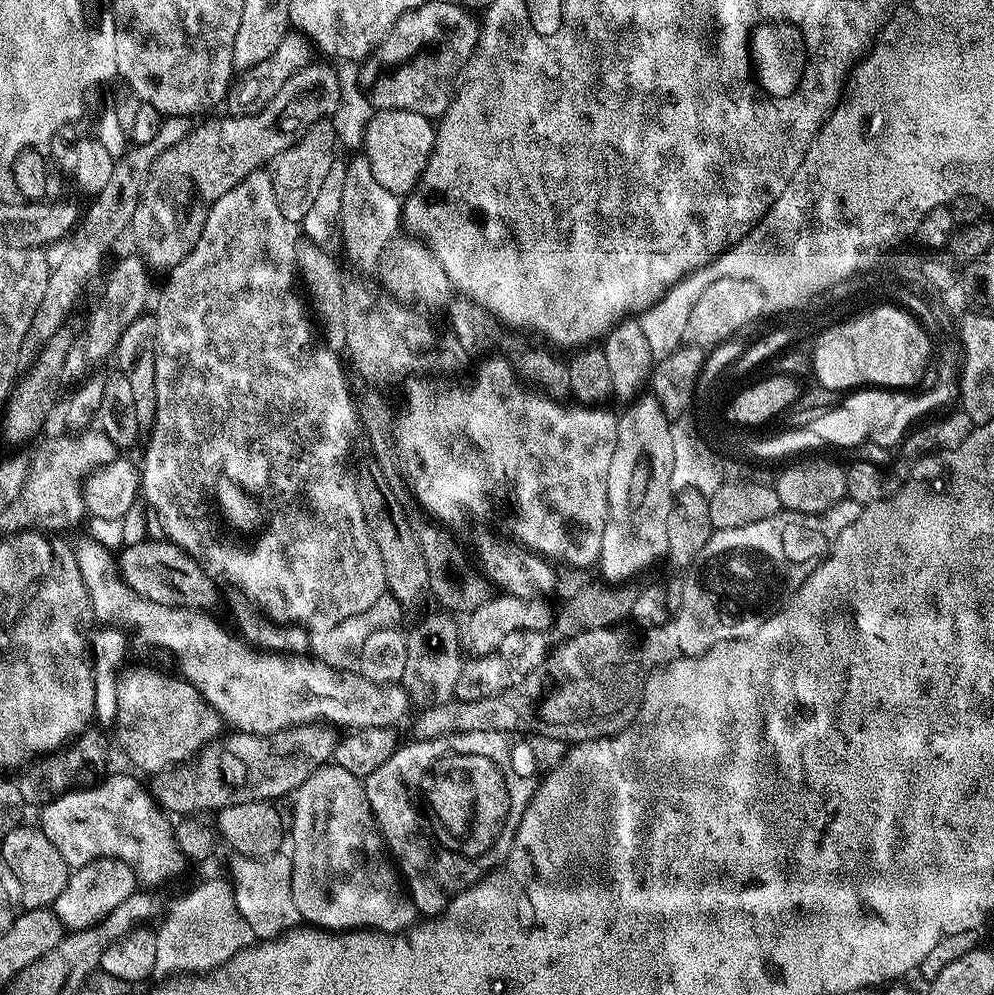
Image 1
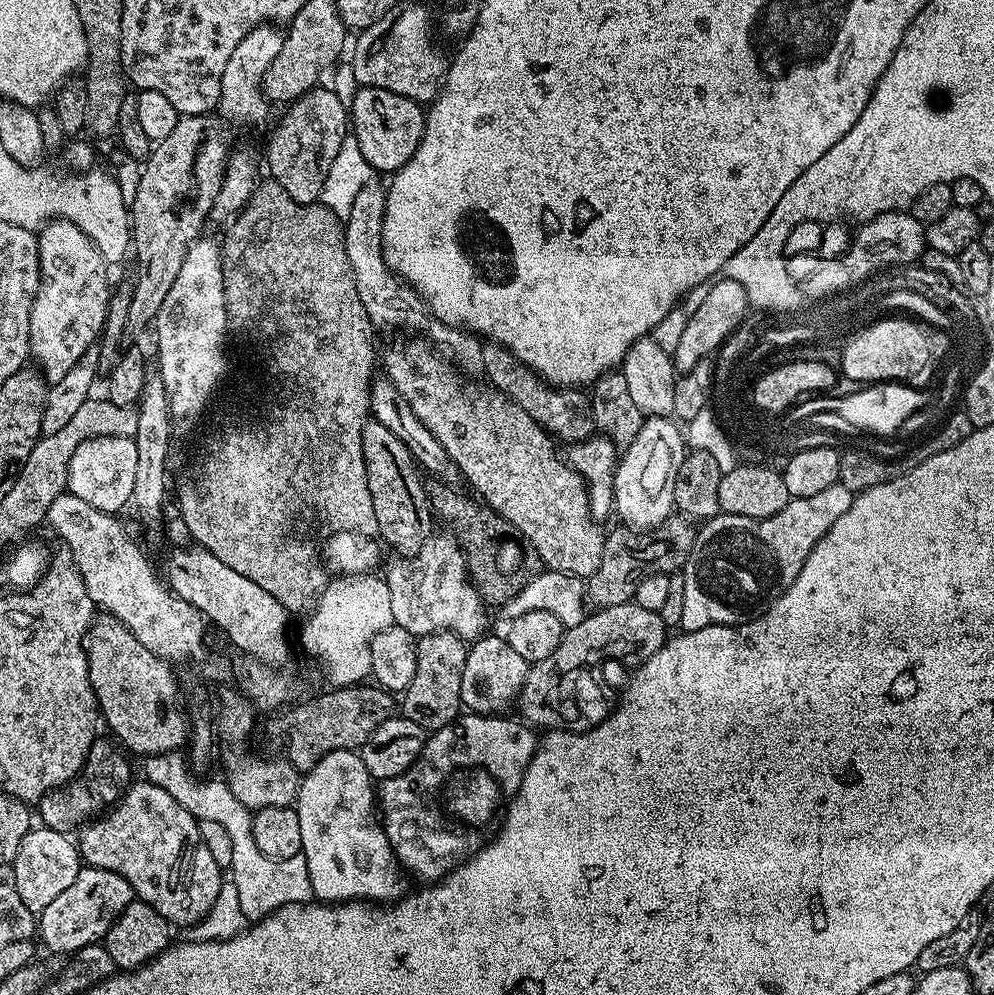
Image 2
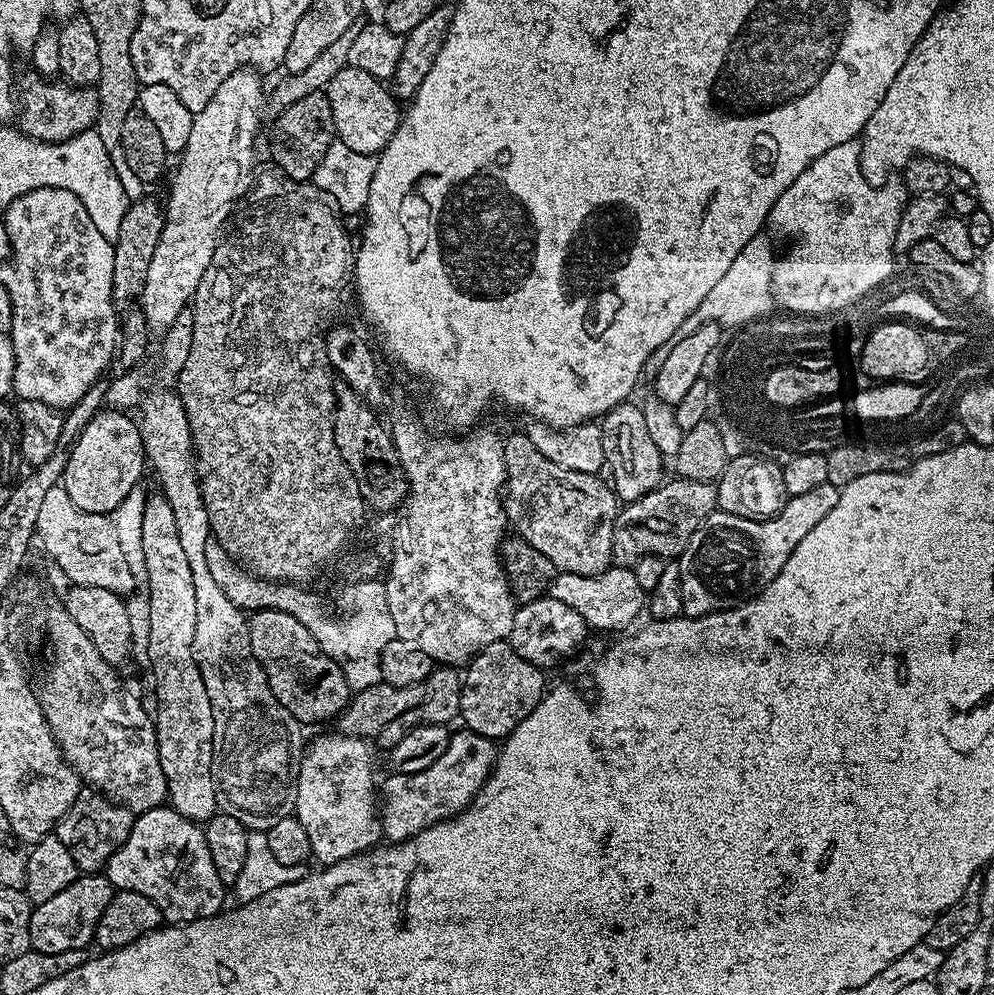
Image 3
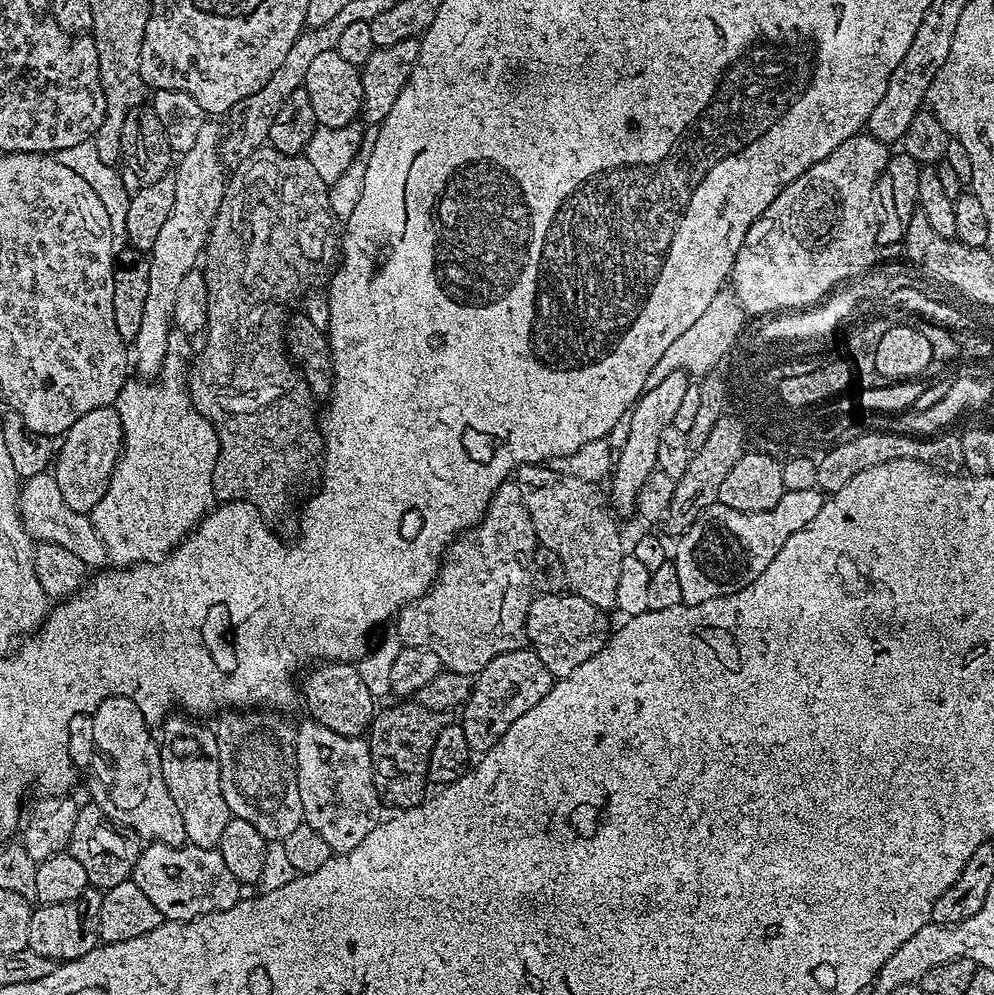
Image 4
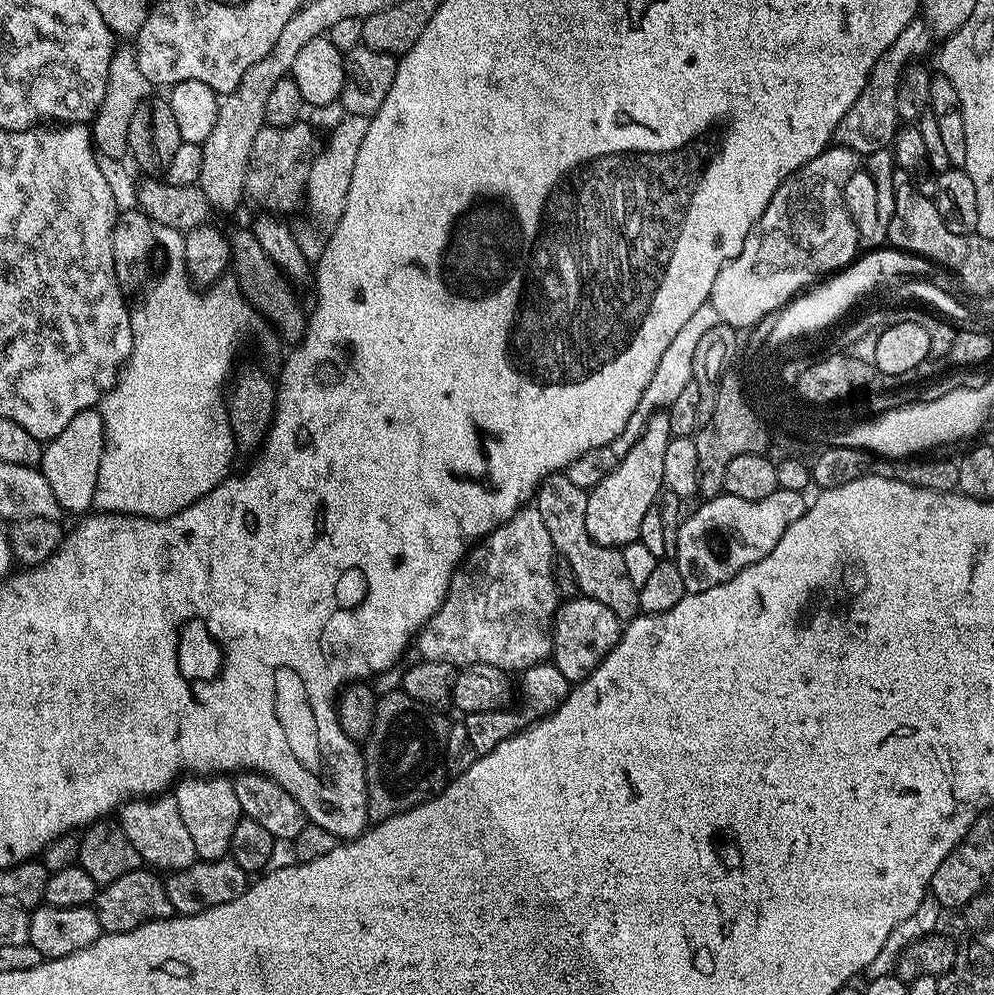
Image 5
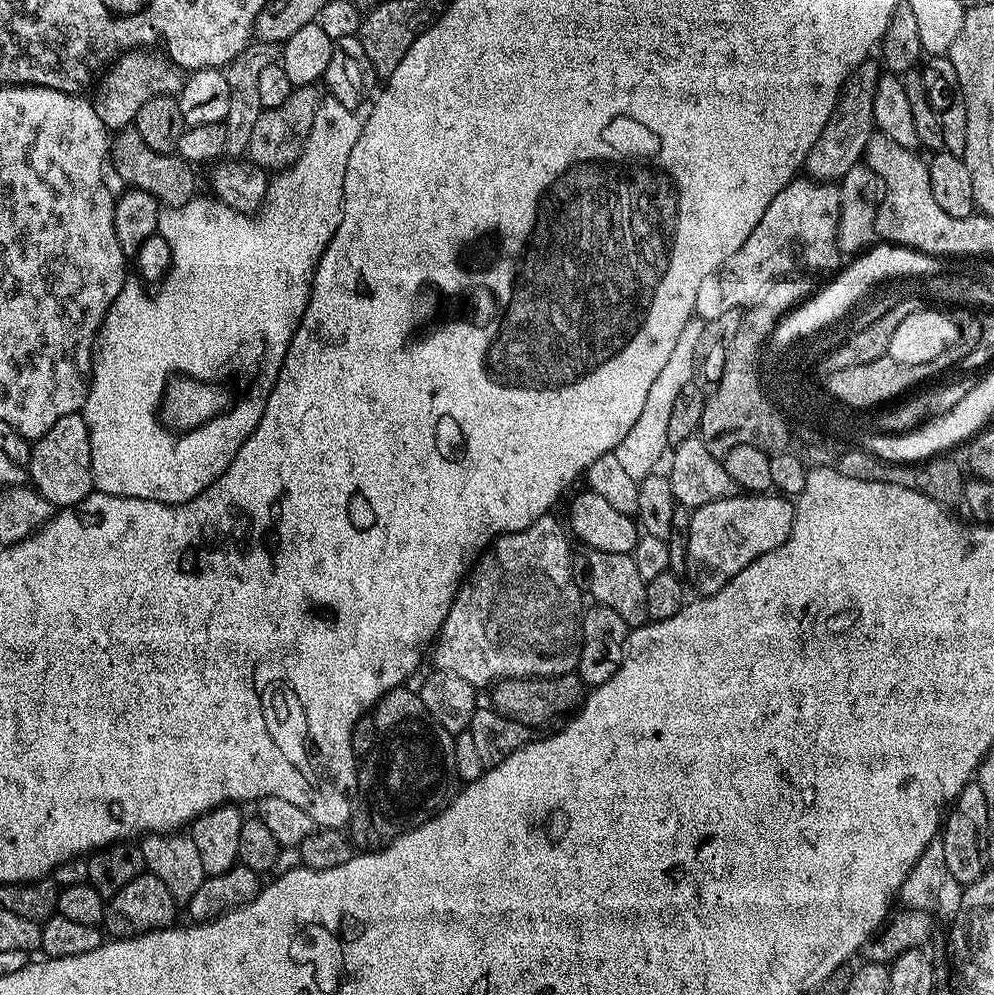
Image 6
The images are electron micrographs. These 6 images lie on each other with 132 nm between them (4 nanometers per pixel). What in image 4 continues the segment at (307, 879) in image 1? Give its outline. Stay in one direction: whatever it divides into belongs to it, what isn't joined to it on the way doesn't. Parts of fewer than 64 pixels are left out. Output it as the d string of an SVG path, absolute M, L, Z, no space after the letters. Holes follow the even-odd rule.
M313 723L312 752L297 751L296 777L298 778L298 794L302 794L302 810L304 823L308 824L318 834L322 834L326 846L330 846L333 853L343 854L354 850L370 830L382 819L382 801L380 792L374 786L374 770L372 769L372 755L368 749L367 739L358 736L343 736L334 734L334 730L326 730L326 726Z

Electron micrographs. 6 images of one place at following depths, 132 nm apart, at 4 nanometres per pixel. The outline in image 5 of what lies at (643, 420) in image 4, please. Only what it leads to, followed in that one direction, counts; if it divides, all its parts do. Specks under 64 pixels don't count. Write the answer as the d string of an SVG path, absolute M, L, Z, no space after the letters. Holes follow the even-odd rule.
M657 410L649 416L638 442L630 446L630 450L623 453L618 466L598 482L588 492L588 501L586 502L586 530L590 530L590 536L594 542L598 542L607 548L623 549L625 544L634 544L639 541L640 531L642 530L642 518L653 511L658 497L664 488L664 471L662 466L666 462L666 446L672 441L673 435L670 430L670 418L667 411Z

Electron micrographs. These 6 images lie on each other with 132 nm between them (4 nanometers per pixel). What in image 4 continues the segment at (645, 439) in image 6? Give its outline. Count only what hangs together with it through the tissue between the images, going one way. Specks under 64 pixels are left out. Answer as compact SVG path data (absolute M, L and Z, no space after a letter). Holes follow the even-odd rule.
M721 290L706 306L706 311L699 316L692 325L682 333L678 342L670 342L670 347L662 358L658 358L654 370L650 370L650 378L646 378L644 390L654 390L658 382L669 374L687 372L689 377L701 378L711 359L716 360L724 349L735 347L740 339L740 332L746 327L746 313L744 307L736 303L736 294L731 290Z

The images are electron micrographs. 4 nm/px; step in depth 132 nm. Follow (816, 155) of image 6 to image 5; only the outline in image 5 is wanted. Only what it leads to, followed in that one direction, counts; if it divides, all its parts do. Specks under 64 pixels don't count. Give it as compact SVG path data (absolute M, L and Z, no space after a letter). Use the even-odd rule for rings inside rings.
M923 19L912 21L902 34L882 54L880 61L874 66L872 78L868 85L858 94L858 102L850 106L850 110L842 118L834 140L837 145L853 148L858 154L877 152L880 148L888 148L895 141L896 133L902 121L898 110L898 92L901 79L906 69L913 63L912 56L924 56L932 44L934 33Z

